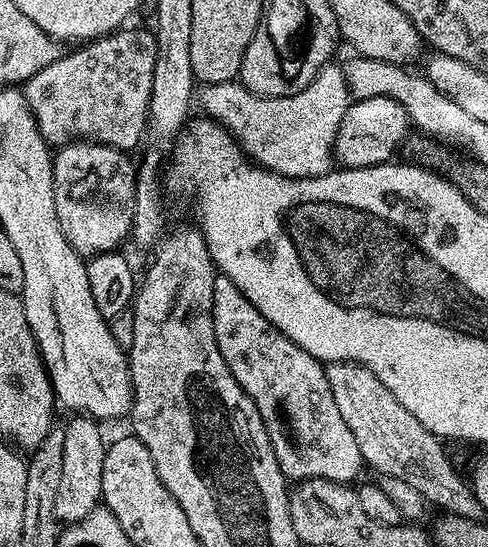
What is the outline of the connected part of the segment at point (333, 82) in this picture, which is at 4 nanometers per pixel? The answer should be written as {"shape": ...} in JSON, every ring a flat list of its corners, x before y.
{"shape":[[327,66,319,72,303,92,294,96,257,96,249,92,241,82,223,80,210,84,206,89,201,89,200,100,206,107,205,115,221,124,235,140,242,146,242,151,256,164,269,172,278,172,281,176,325,176,332,168,332,149,334,138,338,134,338,127,342,115,352,103,350,91,343,76,343,69,336,66]]}

